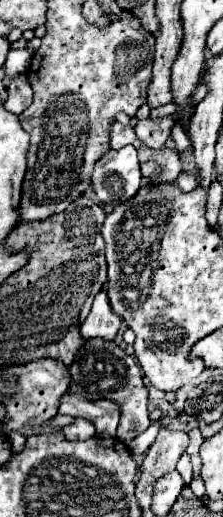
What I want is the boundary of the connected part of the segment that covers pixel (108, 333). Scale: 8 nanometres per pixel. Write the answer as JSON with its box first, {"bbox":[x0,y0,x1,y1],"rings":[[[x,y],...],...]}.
{"bbox":[80,290,122,340],"rings":[[[100,290],[100,294],[94,298],[88,318],[80,326],[80,334],[82,334],[82,338],[114,340],[114,336],[120,328],[120,322],[122,322],[122,318],[112,312],[106,290]]]}

